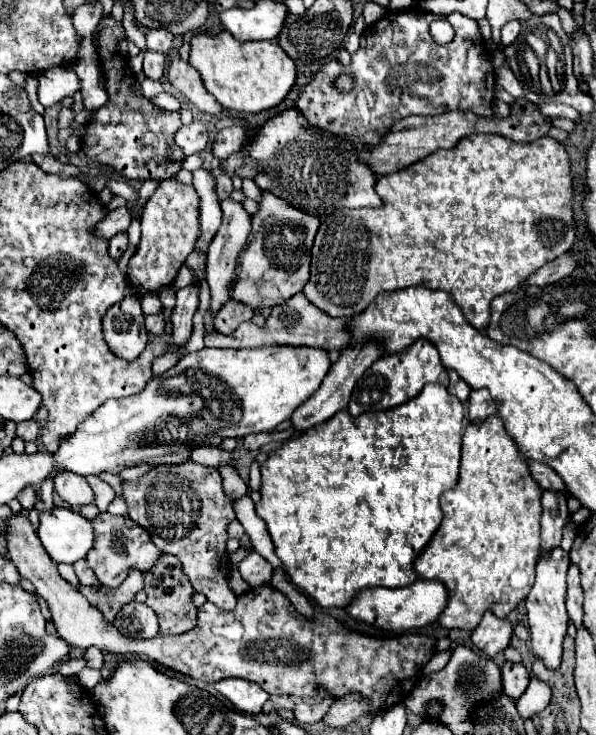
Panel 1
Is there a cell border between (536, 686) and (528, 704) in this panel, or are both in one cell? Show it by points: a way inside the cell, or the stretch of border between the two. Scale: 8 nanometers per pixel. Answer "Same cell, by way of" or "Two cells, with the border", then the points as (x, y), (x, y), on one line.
Same cell, by way of (536, 695)

